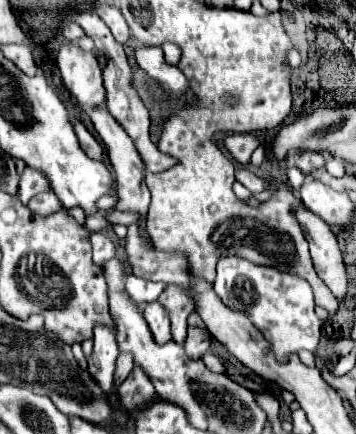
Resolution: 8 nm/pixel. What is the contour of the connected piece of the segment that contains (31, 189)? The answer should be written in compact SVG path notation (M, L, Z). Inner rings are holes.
M26 168L22 178L20 178L20 186L18 186L18 198L22 204L28 204L30 198L34 198L38 192L48 190L48 180L40 174L34 172L32 168Z

